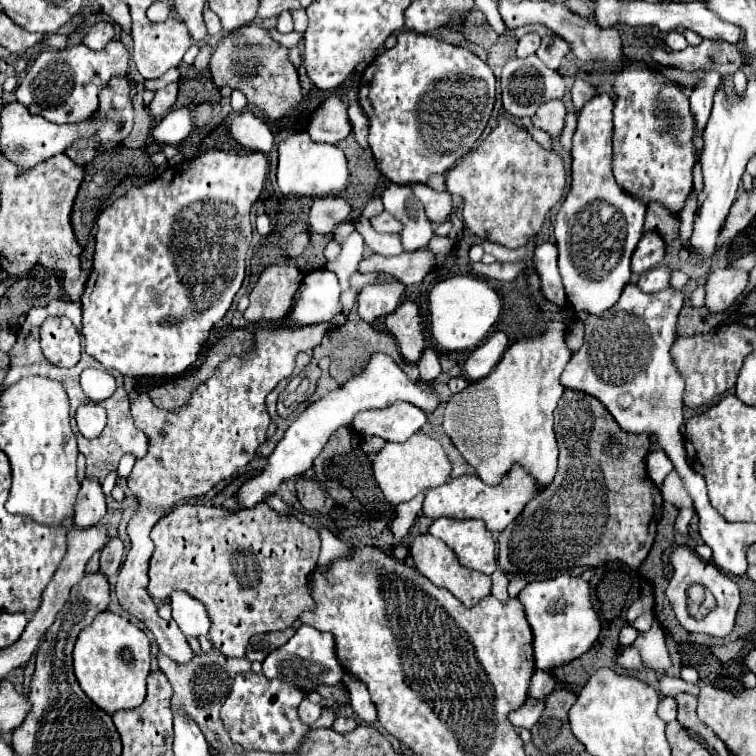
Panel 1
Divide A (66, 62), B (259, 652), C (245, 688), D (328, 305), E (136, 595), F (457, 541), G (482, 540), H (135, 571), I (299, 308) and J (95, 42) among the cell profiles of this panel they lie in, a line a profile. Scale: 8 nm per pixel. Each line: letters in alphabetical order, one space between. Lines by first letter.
A
B
C
D I
E H
F G
J

